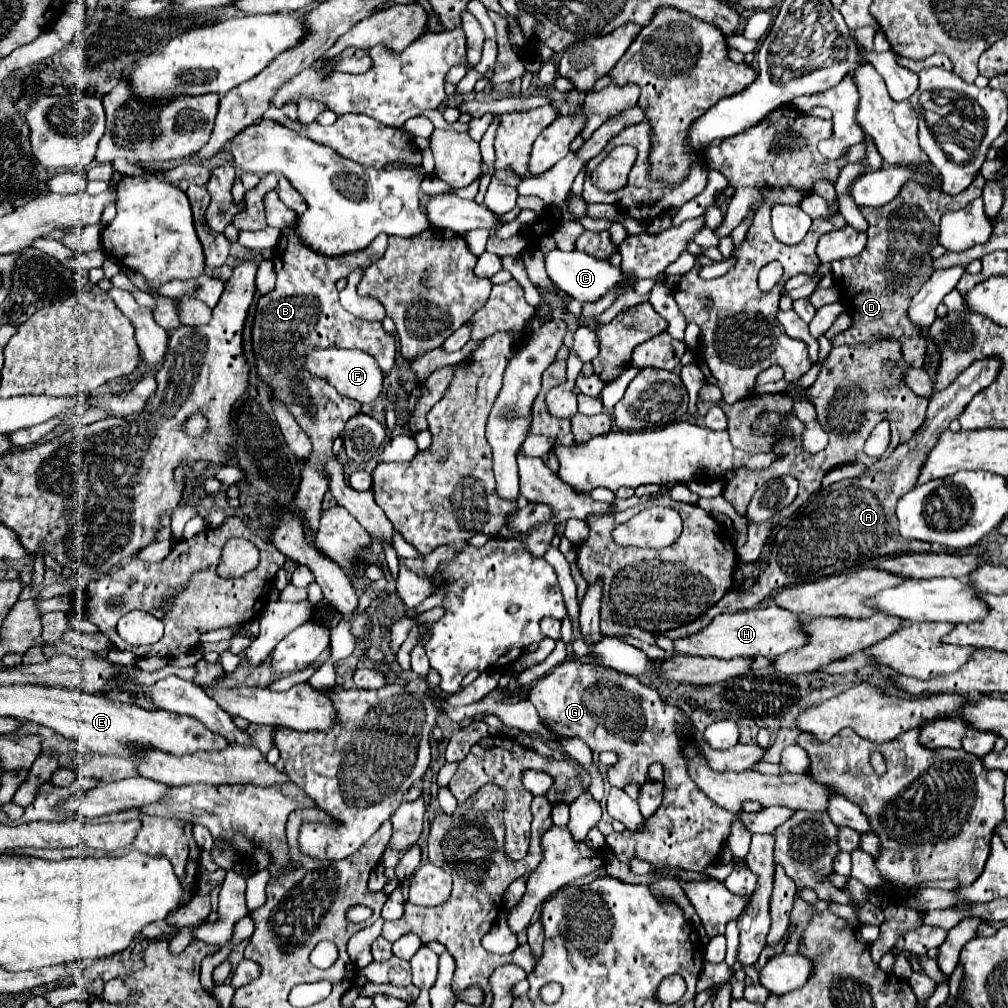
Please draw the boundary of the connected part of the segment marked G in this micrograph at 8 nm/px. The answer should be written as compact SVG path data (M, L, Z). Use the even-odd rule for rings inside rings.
M567 660L559 666L555 666L547 676L539 678L525 694L525 698L537 708L537 714L541 722L561 740L561 738L581 738L589 748L593 750L607 750L619 756L619 760L613 766L607 766L605 780L611 786L627 786L629 782L643 782L647 778L647 768L653 762L661 762L665 768L663 778L663 802L653 814L653 818L645 818L643 828L637 830L623 830L613 832L605 838L605 842L613 848L615 856L621 862L629 862L629 858L643 858L651 862L653 866L677 866L681 870L693 870L693 872L705 872L705 868L717 864L721 858L723 842L729 838L731 822L735 820L733 814L709 802L709 798L701 792L688 774L685 766L685 758L681 758L681 734L685 732L685 716L679 708L665 704L657 690L645 686L637 678L629 678L629 674L617 674L615 670L609 670L595 662L579 662L579 660Z

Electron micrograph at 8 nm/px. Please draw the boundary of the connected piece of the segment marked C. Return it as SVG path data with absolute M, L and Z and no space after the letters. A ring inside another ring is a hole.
M551 250L545 258L545 272L551 278L555 286L559 286L563 292L573 296L579 302L591 302L601 298L605 292L617 292L621 286L625 286L625 278L621 274L621 268L615 268L611 262L601 262L585 252L563 252L563 250Z

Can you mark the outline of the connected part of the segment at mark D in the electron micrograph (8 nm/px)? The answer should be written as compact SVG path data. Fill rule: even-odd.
M985 178L977 180L963 190L961 194L949 198L941 190L927 192L921 184L909 182L903 186L901 194L881 208L859 208L863 218L869 222L867 228L867 246L857 258L845 258L831 264L831 274L839 284L841 302L849 308L853 324L837 334L831 344L857 346L857 344L875 344L881 340L897 340L901 344L903 360L909 366L921 368L925 362L925 336L915 330L907 318L907 306L911 298L921 290L921 286L933 274L933 256L931 250L939 246L939 220L947 212L965 208L973 198L981 196Z

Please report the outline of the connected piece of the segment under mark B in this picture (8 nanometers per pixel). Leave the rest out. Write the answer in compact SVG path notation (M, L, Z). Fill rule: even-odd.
M277 190L265 196L267 208L267 224L273 228L283 230L275 250L273 250L273 264L277 272L277 286L269 294L261 296L255 310L251 340L253 340L253 354L257 366L257 378L267 384L271 396L287 406L293 414L297 424L309 436L313 450L307 460L303 460L301 468L301 482L293 496L293 504L299 512L305 512L305 520L310 528L317 533L321 516L321 504L325 494L329 492L329 478L323 472L323 462L337 458L333 454L333 440L341 434L343 424L361 410L361 402L341 396L333 386L325 380L309 374L301 360L311 350L325 350L331 346L341 346L345 349L360 349L371 354L380 368L389 373L396 360L396 340L383 330L381 322L361 320L349 314L337 298L335 282L345 278L349 270L357 266L369 266L369 262L377 262L387 250L387 234L379 234L367 248L359 252L349 252L343 256L325 256L309 246L297 236L297 214L279 200Z

